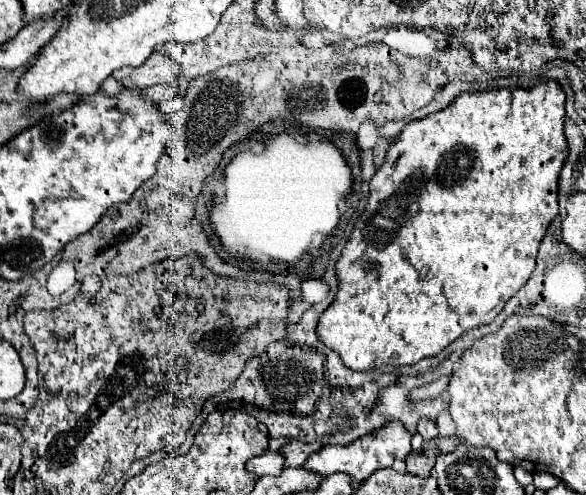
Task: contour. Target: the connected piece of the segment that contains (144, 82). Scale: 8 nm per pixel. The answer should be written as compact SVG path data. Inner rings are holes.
M150 54L150 58L136 68L114 70L112 78L122 82L126 88L148 88L154 84L168 84L178 74L178 64L164 54Z

